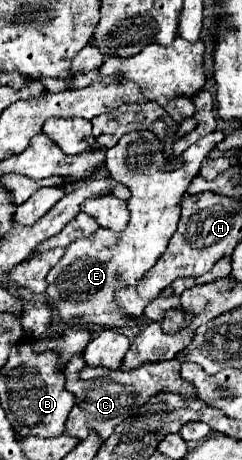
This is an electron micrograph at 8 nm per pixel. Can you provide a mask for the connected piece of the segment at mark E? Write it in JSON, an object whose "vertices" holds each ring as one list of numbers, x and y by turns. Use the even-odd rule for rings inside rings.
{"vertices":[[139,129,125,133,119,143,107,149,105,169,109,177,127,185,131,191,129,197,129,223,123,233,115,233,113,229,99,227,91,237,79,237,71,245,65,247,65,255,59,265,51,269,47,275,47,291,45,295,51,299,51,305,59,311,59,319,65,325,83,325,95,323,103,327,131,327,133,319,127,319,117,309,113,301,113,291,123,285,133,285,143,277,147,269,151,269,157,259,163,255,171,235,177,229,179,221,179,201,185,195,191,179,197,175,207,153,225,139,223,131,209,133,201,137,197,143,189,145,177,159,163,153,163,141,155,137,149,129],[173,161,179,161,175,169,165,169]]}

